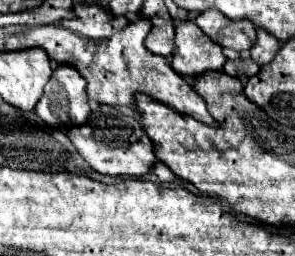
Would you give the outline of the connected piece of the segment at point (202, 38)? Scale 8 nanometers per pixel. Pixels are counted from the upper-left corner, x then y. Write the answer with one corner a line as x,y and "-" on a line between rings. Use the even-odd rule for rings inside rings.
193,21
175,25
175,51
173,51
173,69
185,77
195,79
207,71
223,71
227,57
223,49
211,41

